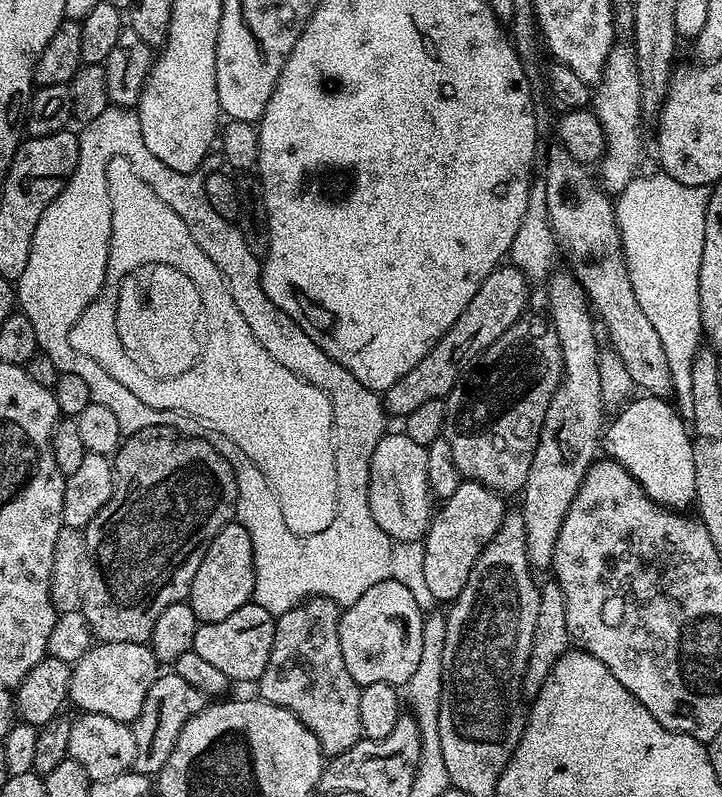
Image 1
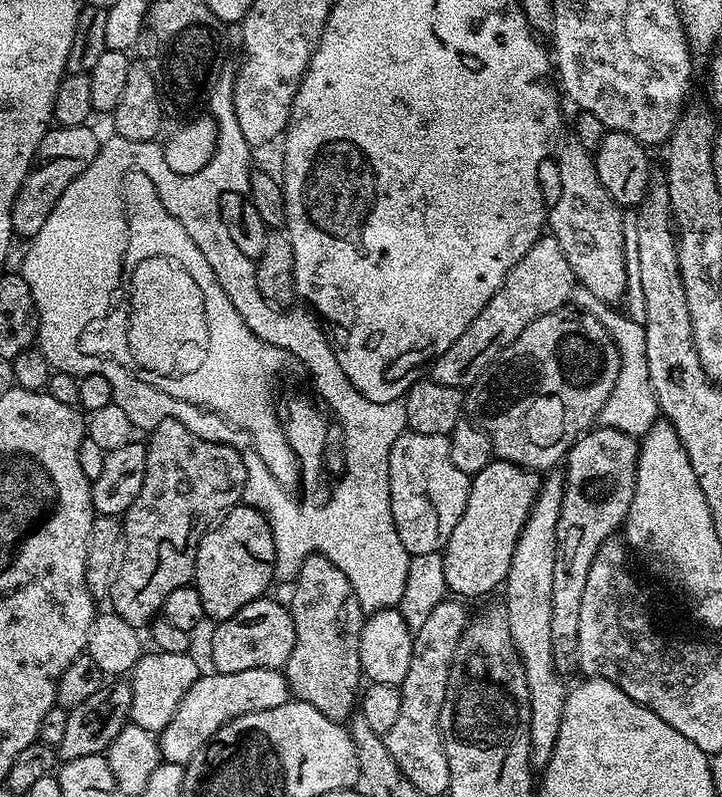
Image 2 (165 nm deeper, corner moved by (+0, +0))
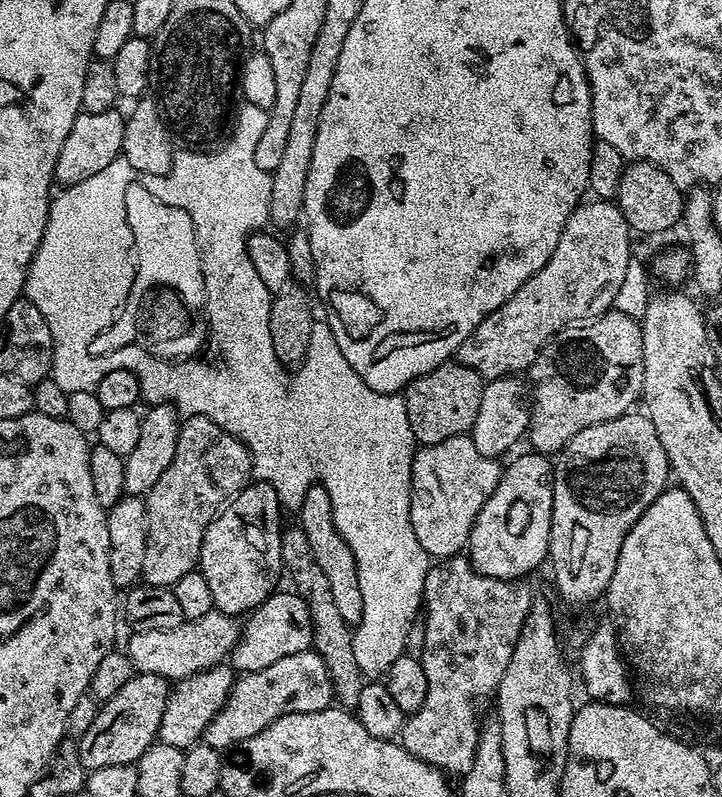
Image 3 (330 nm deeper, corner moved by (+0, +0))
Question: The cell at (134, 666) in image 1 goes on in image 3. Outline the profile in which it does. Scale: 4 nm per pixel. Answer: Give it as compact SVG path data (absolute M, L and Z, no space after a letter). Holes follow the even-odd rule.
M231 663L215 664L206 672L199 672L188 676L184 680L175 681L174 687L169 691L166 710L162 710L160 723L159 743L169 744L181 750L187 750L203 737L206 726L224 708L225 702L233 684L238 679Z

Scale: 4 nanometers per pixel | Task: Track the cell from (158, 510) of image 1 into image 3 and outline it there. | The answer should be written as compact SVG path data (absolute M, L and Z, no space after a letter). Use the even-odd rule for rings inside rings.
M205 416L187 417L180 425L178 446L174 446L174 459L166 466L162 478L154 482L148 491L148 533L146 534L146 558L142 558L142 580L166 588L178 582L182 574L190 574L200 563L200 551L210 522L219 514L228 501L233 500L249 483L252 476L252 459L247 444L242 443L234 434L222 430Z

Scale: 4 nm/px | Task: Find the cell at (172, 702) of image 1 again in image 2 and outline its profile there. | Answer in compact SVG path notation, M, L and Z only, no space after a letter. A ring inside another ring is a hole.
M255 668L254 670L238 670L234 674L226 674L215 670L201 674L186 690L186 694L178 702L178 710L174 710L174 718L166 722L166 726L158 734L160 758L165 764L182 764L187 766L202 750L206 742L212 740L218 730L226 722L234 722L234 718L242 718L242 714L250 714L258 710L274 710L274 706L282 706L290 699L288 683L283 671L278 668Z

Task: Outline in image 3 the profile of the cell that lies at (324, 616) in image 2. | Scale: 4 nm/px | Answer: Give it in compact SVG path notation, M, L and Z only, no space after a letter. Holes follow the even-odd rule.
M314 484L310 490L306 490L298 509L298 515L300 515L299 527L304 529L306 538L310 538L310 546L322 574L330 578L330 590L334 590L334 603L338 606L338 611L342 614L342 618L346 618L350 626L359 624L364 616L364 599L362 598L362 586L358 586L356 559L350 546L346 546L342 534L338 534L334 526L330 494L326 494L322 485Z

